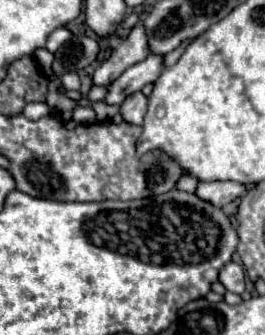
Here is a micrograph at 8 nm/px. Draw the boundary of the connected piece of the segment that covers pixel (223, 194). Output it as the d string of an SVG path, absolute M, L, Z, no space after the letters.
M205 181L197 187L197 195L217 207L223 207L235 201L237 197L241 197L245 189L247 187L243 183L235 183L235 181Z

